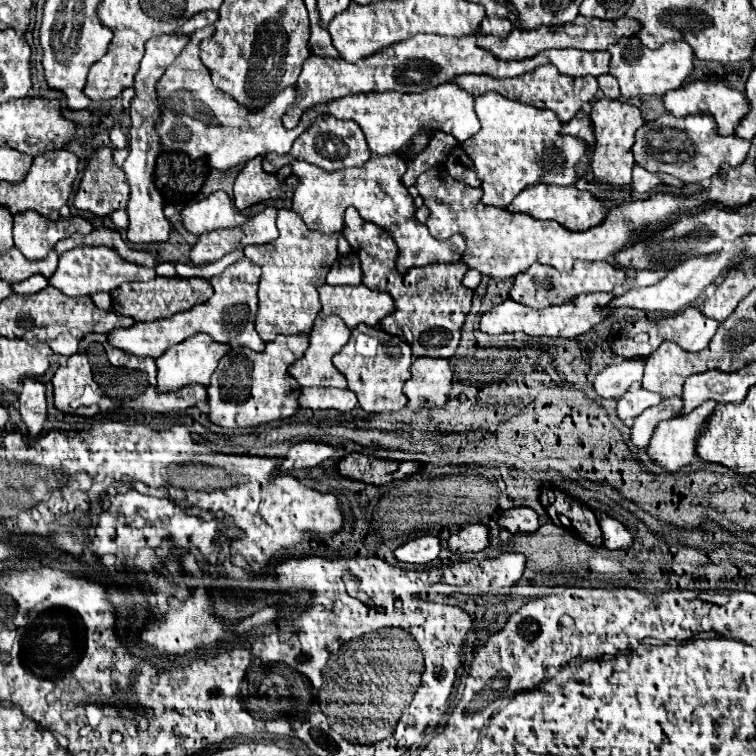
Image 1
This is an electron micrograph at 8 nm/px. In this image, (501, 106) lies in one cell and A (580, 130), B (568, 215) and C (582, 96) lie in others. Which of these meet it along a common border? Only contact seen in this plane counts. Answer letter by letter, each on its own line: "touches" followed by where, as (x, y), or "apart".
A: touches (563, 133)
B: touches (536, 184)
C: touches (523, 102)

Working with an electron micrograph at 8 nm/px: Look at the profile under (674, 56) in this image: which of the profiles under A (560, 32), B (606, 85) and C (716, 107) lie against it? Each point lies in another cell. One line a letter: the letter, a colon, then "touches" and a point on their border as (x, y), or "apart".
A: touches (619, 39)
B: touches (617, 82)
C: touches (674, 89)

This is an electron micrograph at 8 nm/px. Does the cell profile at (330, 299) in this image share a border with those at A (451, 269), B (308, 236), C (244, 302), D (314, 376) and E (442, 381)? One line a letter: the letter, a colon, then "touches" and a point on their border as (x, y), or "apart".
A: touches (385, 292)
B: touches (318, 297)
C: apart
D: touches (338, 317)
E: apart

